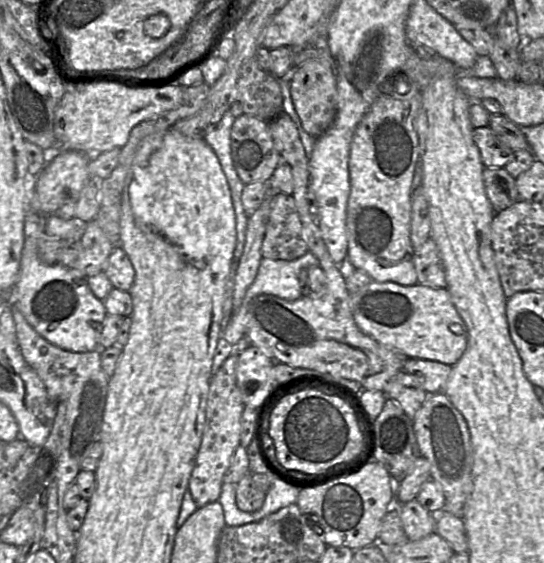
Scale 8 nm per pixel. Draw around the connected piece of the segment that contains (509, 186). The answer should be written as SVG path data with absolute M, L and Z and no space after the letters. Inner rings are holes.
M485 168L483 182L495 213L511 207L521 199L515 179L505 168Z

